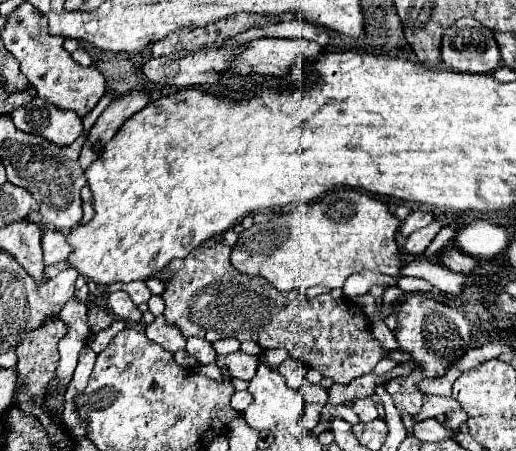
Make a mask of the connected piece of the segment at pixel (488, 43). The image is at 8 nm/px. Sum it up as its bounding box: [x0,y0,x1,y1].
[440,17,500,73]

